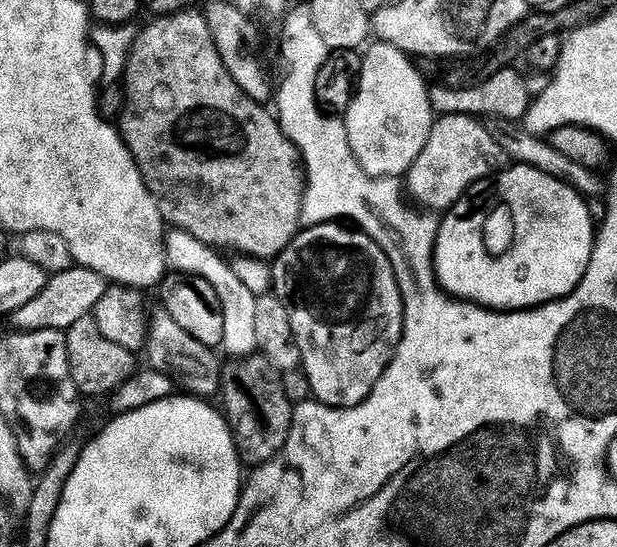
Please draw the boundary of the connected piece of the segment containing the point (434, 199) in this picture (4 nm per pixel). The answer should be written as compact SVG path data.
M445 112L441 115L433 120L422 151L404 175L407 194L430 211L447 210L475 181L485 180L506 165L506 156L490 139L483 120L466 114Z

